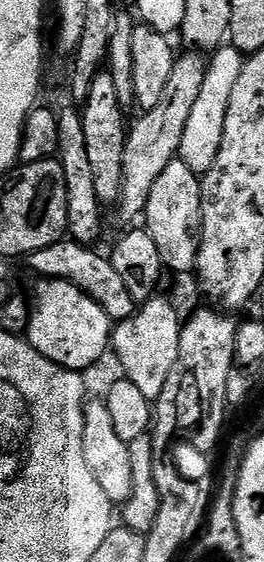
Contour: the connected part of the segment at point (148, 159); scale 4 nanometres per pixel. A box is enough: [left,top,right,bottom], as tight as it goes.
[116,52,207,220]

